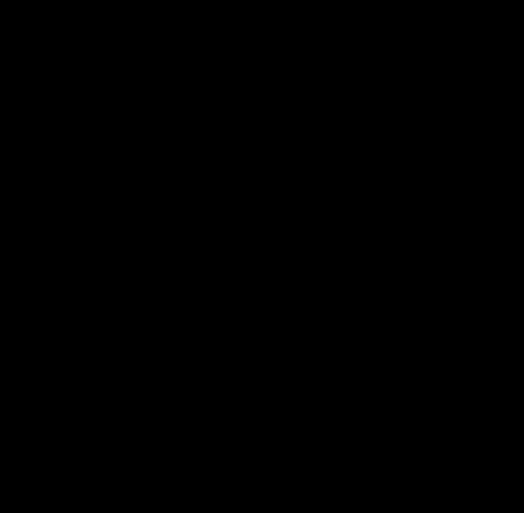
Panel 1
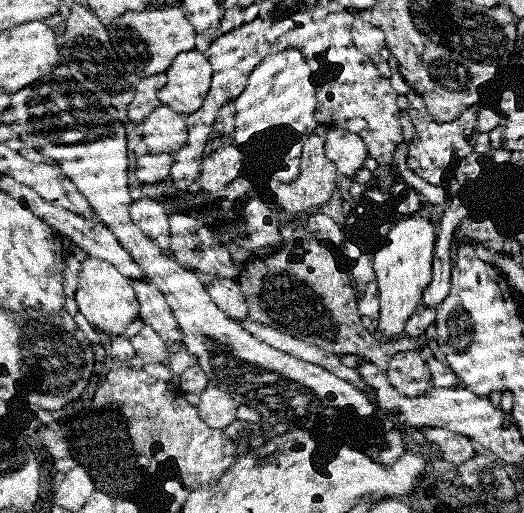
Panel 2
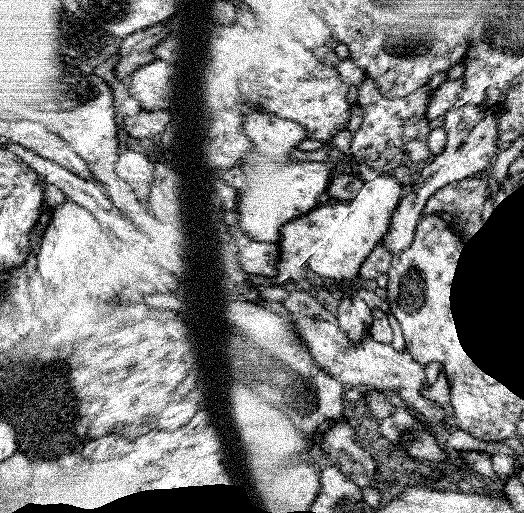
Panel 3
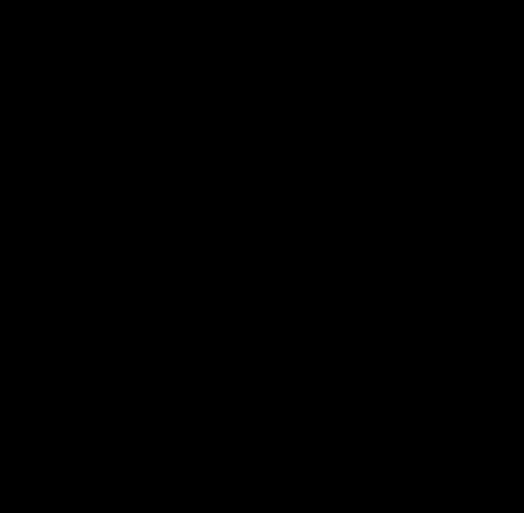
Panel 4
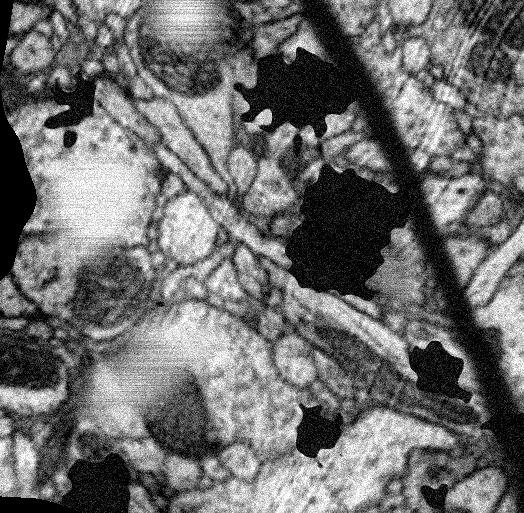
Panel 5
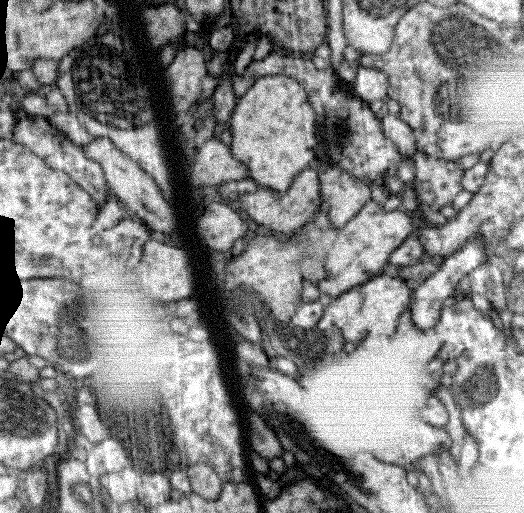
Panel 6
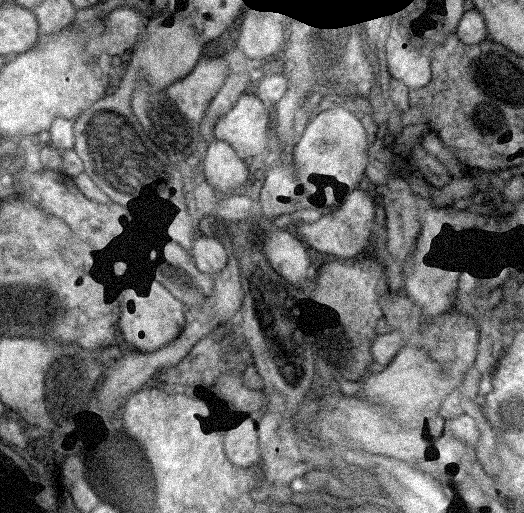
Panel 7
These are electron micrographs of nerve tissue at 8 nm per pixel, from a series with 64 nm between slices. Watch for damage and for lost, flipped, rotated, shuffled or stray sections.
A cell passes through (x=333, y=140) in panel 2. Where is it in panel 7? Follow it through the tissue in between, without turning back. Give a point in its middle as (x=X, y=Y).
(x=403, y=225)

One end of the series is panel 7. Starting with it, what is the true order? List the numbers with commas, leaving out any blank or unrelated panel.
7, 6, 5, 3, 2

